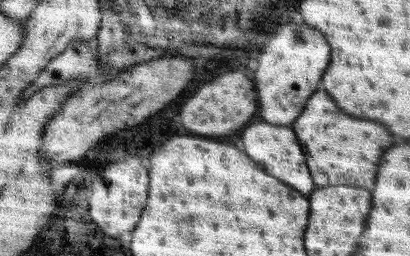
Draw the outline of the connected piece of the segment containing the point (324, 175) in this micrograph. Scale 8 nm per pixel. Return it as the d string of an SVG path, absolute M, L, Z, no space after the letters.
M315 92L303 114L295 120L293 132L303 144L303 154L317 186L361 186L373 188L377 164L385 150L393 146L393 136L373 120L357 120L343 114L327 92Z

